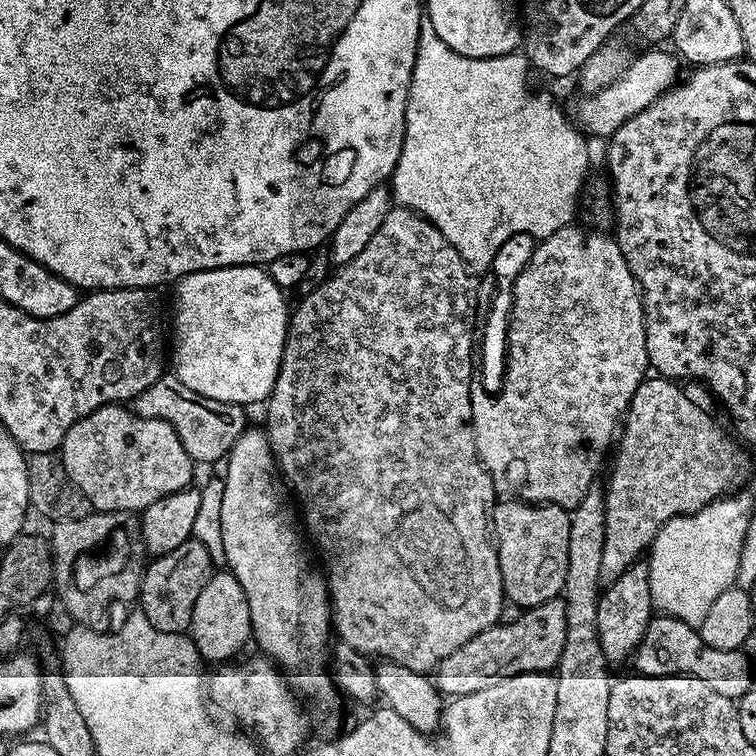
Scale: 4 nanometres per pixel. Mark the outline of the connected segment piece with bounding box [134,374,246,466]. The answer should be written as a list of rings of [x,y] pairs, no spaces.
[[[174,374],[160,376],[150,386],[146,386],[146,390],[142,390],[142,394],[136,396],[134,411],[137,416],[142,418],[158,418],[170,426],[174,426],[186,454],[190,454],[193,462],[200,463],[201,460],[205,466],[211,466],[216,459],[227,456],[237,438],[246,431],[246,423],[244,424],[245,409],[241,405],[230,402],[214,402],[214,398],[194,394],[194,390],[190,390],[190,386],[182,386],[182,382]]]

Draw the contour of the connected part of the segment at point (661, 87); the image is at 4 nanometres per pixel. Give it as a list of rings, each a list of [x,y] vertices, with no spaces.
[[[646,51],[650,52],[642,53],[637,60],[635,57],[621,76],[607,84],[605,88],[585,91],[580,94],[584,96],[576,96],[566,104],[567,115],[581,132],[588,136],[612,137],[618,130],[618,126],[622,126],[622,122],[634,118],[634,114],[642,114],[646,106],[650,106],[663,92],[667,92],[677,83],[681,75],[681,61],[671,51],[668,51],[669,53]]]

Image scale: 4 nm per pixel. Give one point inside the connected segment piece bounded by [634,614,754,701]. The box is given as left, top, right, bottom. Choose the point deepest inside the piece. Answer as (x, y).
(670, 647)

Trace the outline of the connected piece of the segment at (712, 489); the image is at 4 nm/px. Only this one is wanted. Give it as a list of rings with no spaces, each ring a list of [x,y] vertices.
[[[652,374],[641,382],[638,390],[634,390],[632,401],[628,403],[626,419],[611,457],[612,469],[608,472],[608,482],[606,481],[604,489],[606,534],[601,581],[616,580],[622,570],[637,563],[651,549],[666,522],[676,516],[694,514],[707,504],[735,494],[747,485],[744,483],[752,472],[749,449],[739,439],[733,438],[729,429],[725,425],[724,429],[706,409],[699,408],[680,388],[683,387],[677,381],[670,380],[667,376]]]

